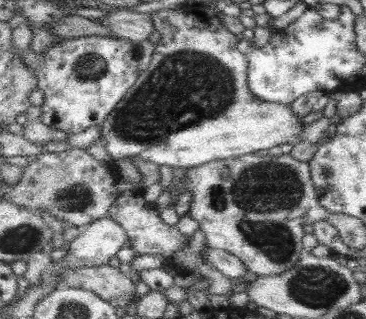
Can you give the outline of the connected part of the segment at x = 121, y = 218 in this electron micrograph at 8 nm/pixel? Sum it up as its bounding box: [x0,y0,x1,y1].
[108,187,190,259]

